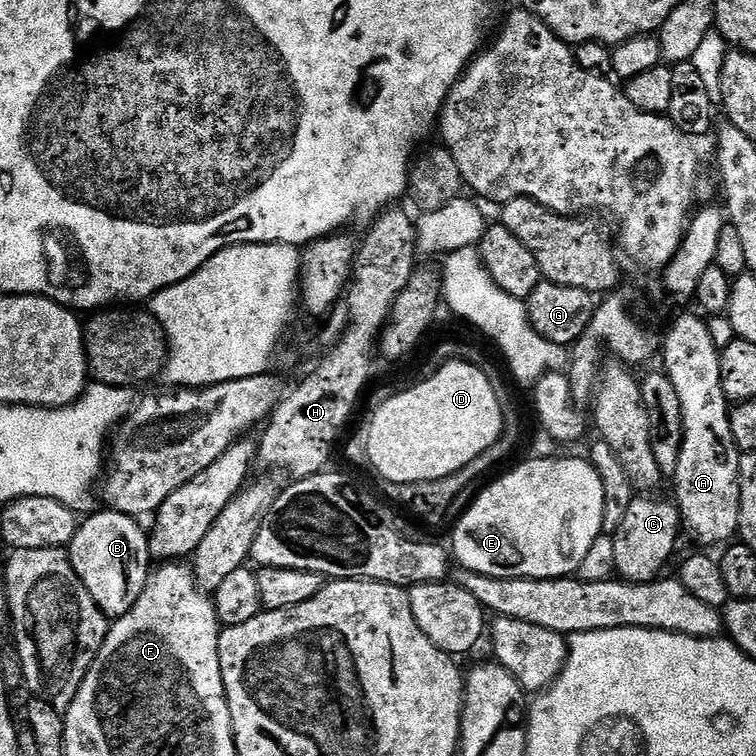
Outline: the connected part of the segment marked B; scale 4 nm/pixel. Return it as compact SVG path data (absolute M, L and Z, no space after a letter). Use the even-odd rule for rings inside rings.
M103 511L94 513L85 524L83 521L77 527L66 551L72 569L97 608L109 618L119 618L129 612L134 602L138 602L142 590L148 585L150 540L133 517L121 512Z

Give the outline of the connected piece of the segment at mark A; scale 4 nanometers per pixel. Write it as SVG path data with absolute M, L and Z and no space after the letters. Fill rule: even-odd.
M716 345L708 356L700 352L696 360L692 360L692 356L688 356L688 360L680 360L680 356L672 360L672 356L662 354L660 362L675 388L678 412L682 414L682 444L674 472L674 503L680 511L683 527L692 531L700 543L723 545L739 530L737 481L741 453L728 456L720 438L719 428L730 416L730 401L721 386L719 347Z

